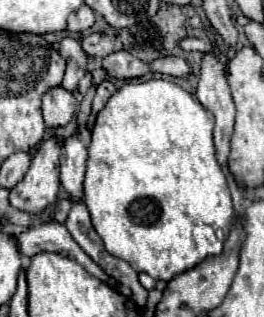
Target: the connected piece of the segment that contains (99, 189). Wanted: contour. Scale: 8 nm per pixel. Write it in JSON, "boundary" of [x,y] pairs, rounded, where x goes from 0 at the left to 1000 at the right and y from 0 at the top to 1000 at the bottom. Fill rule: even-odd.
{"boundary":[[[564,249],[542,262],[473,262],[390,338],[390,350],[367,363],[352,420],[345,420],[345,457],[337,457],[337,495],[330,495],[330,539],[322,539],[322,577],[314,577],[314,640],[330,647],[345,672],[345,703],[367,729],[367,741],[390,754],[398,785],[443,811],[481,823],[519,861],[557,861],[587,886],[648,886],[670,868],[761,836],[784,811],[814,811],[845,792],[845,760],[867,741],[875,685],[883,685],[883,640],[860,565],[837,539],[837,521],[814,495],[814,457],[807,457],[807,363],[761,338],[761,325],[716,300],[678,268],[625,256],[625,249]]]}

